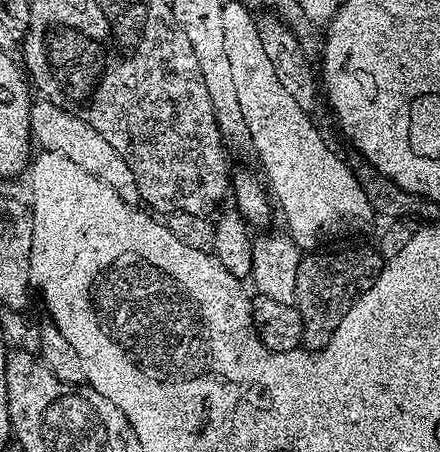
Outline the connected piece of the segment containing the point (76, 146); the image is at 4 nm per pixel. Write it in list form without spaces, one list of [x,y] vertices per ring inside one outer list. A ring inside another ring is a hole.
[[[36,99],[31,106],[31,135],[42,151],[56,152],[69,158],[69,162],[77,162],[81,170],[108,184],[126,204],[135,206],[140,203],[139,183],[135,181],[133,170],[129,170],[125,158],[121,158],[121,154],[117,154],[117,150],[113,150],[113,146],[105,142],[99,131],[93,130],[92,126],[86,125],[73,114],[67,113],[49,100]]]

